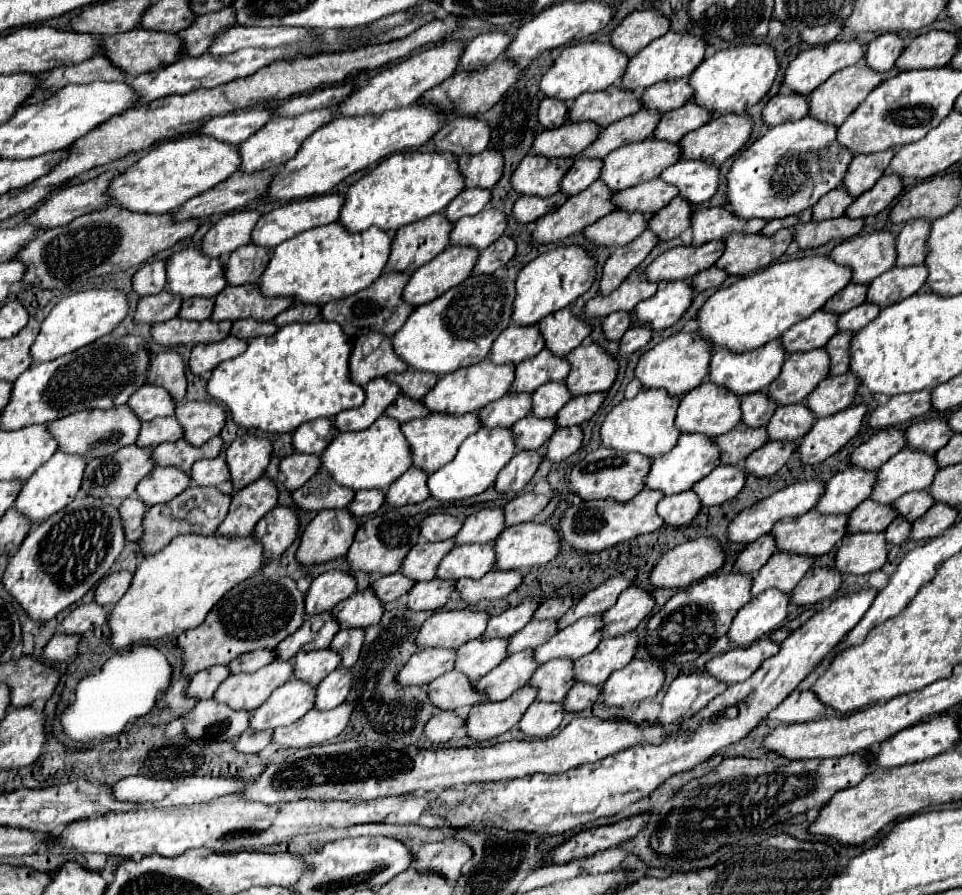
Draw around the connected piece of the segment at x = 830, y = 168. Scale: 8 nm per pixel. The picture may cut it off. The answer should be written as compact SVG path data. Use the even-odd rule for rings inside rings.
M805 116L797 122L785 122L775 128L771 128L765 136L755 140L749 150L743 150L737 154L733 168L727 176L727 198L731 204L731 210L739 214L741 218L785 218L789 214L799 214L805 208L811 208L821 196L831 192L833 188L839 188L843 184L843 178L847 174L847 168L853 160L853 152L847 150L837 142L837 126L821 122L817 118ZM825 156L825 164L821 164L819 158Z

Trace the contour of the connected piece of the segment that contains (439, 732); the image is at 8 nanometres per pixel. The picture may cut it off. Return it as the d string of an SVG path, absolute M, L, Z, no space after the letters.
M439 710L425 726L425 734L431 742L443 744L453 738L453 734L465 726L465 716L459 716L453 710Z

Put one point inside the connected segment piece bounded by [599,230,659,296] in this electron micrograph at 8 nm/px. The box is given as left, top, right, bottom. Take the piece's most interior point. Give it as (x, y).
(623, 260)

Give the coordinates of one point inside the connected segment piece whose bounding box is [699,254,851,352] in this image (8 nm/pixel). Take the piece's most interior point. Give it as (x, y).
(761, 306)

